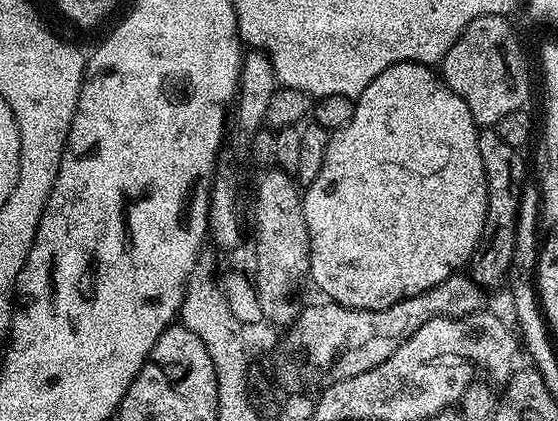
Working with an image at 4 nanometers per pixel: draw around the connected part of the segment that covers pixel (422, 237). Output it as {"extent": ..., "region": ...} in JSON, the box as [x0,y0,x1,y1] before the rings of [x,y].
{"extent":[302,60,486,310],"region":[[[405,60],[402,64],[393,64],[384,69],[376,78],[372,78],[372,82],[368,82],[368,86],[354,100],[354,113],[352,114],[352,122],[348,122],[348,126],[344,126],[340,130],[330,133],[330,141],[328,142],[328,150],[324,154],[324,166],[320,166],[320,174],[316,174],[316,178],[312,183],[305,185],[304,195],[302,197],[304,222],[307,223],[307,236],[310,239],[310,270],[309,279],[314,279],[314,284],[323,292],[327,301],[343,304],[345,308],[359,308],[360,310],[384,310],[388,306],[392,306],[396,302],[400,302],[409,296],[415,296],[421,292],[426,292],[432,286],[443,284],[450,276],[455,275],[459,271],[458,268],[467,263],[473,256],[475,248],[479,247],[482,238],[482,227],[486,221],[486,175],[484,174],[484,166],[480,162],[480,146],[478,145],[479,125],[474,123],[472,114],[468,110],[468,106],[459,98],[454,91],[446,83],[443,82],[441,75],[433,67],[416,64],[413,60]]]}

